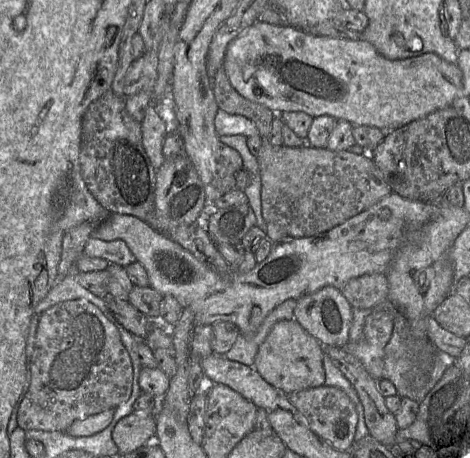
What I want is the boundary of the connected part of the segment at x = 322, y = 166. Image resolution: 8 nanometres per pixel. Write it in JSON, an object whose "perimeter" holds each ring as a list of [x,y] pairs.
{"perimeter":[[[224,68],[213,79],[212,89],[219,110],[253,121],[262,143],[256,154],[261,180],[262,216],[267,224],[277,224],[286,231],[286,238],[306,238],[323,234],[359,214],[392,191],[382,172],[365,154],[330,151],[308,145],[291,148],[274,147],[268,142],[276,113],[264,105],[241,96],[230,84]]]}

